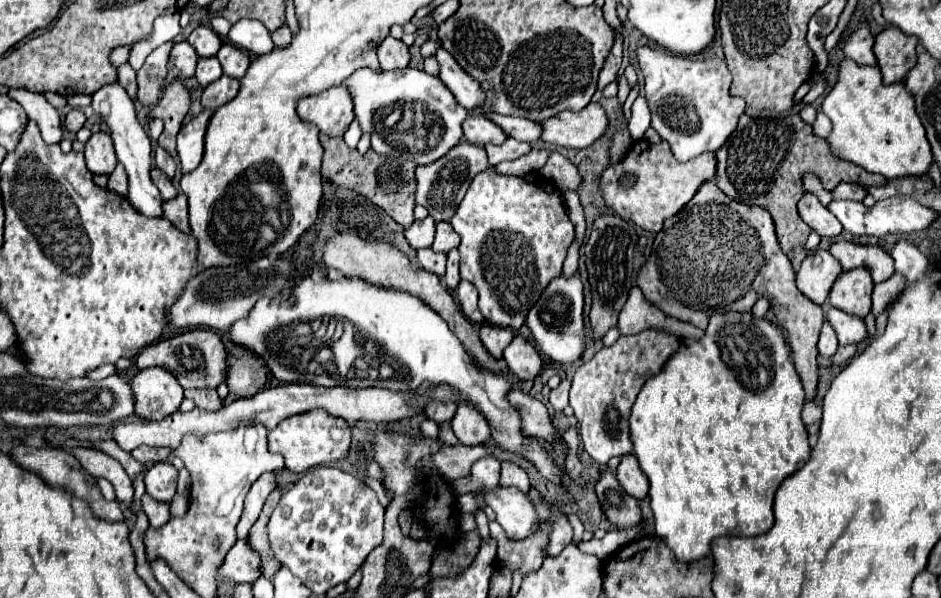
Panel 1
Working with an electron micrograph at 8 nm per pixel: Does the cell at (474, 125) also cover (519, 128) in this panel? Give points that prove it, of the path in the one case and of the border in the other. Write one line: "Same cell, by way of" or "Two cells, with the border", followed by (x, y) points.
Two cells, with the border (484, 112), (485, 116), (488, 116), (494, 123), (496, 123), (496, 125), (498, 125), (498, 127), (501, 127), (502, 131), (505, 131), (507, 138)

